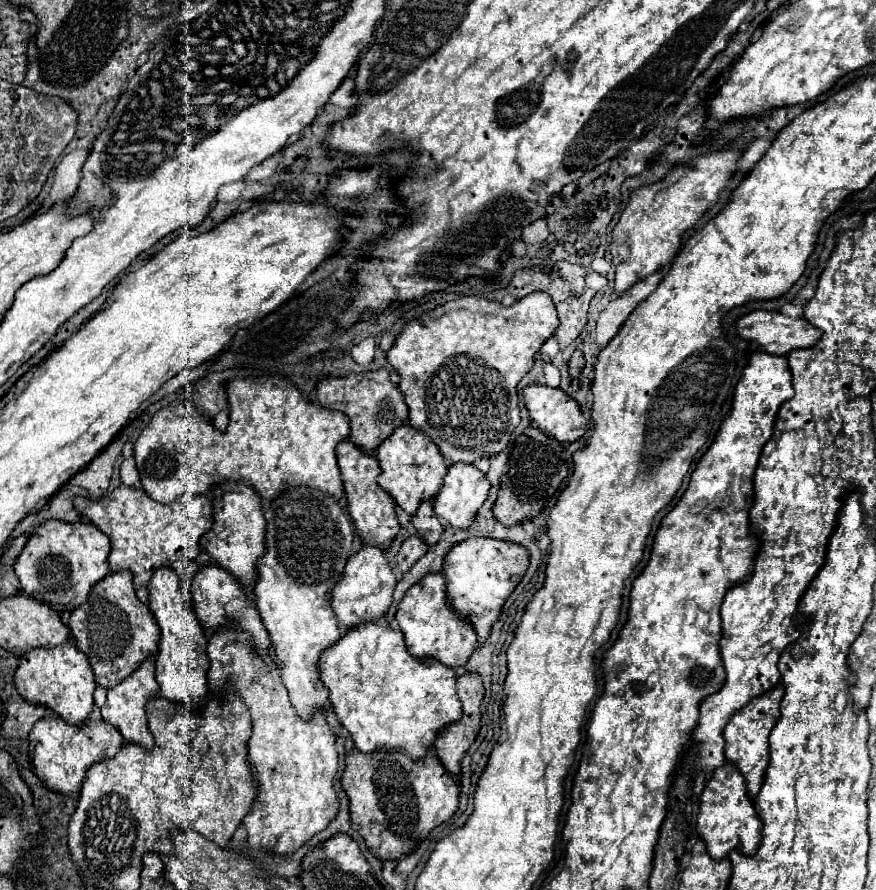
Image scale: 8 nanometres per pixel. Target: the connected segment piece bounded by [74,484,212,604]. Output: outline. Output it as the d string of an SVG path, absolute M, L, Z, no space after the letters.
M122 484L112 494L106 494L100 500L78 496L74 498L74 506L110 538L110 570L132 572L136 596L144 604L148 604L150 600L148 580L152 578L152 574L176 560L196 560L196 556L190 554L200 554L198 540L204 532L208 532L208 526L212 526L212 500L208 496L180 496L170 504L160 504L152 500L144 490L128 488Z

